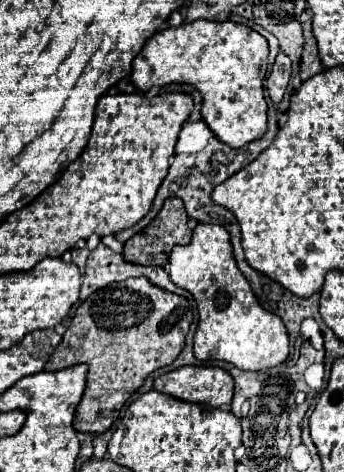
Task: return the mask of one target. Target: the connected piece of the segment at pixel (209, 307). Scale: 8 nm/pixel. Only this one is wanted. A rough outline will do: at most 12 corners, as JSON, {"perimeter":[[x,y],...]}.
{"perimeter":[[199,223],[169,275],[197,303],[197,359],[281,365],[281,317],[257,303],[225,227]]}

